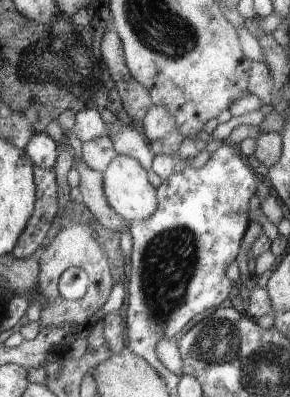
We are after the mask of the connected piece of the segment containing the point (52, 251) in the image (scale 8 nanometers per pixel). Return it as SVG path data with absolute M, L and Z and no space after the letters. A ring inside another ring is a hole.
M71 222L65 228L55 228L54 235L47 244L40 248L37 256L39 262L39 294L47 298L42 304L40 319L37 321L40 326L59 326L59 324L85 324L89 317L101 310L107 302L111 291L116 283L113 278L112 263L107 258L105 250L99 246L99 240L93 238L91 226L83 222ZM69 267L79 267L87 273L89 287L82 298L75 301L65 300L59 294L58 283L61 275Z

